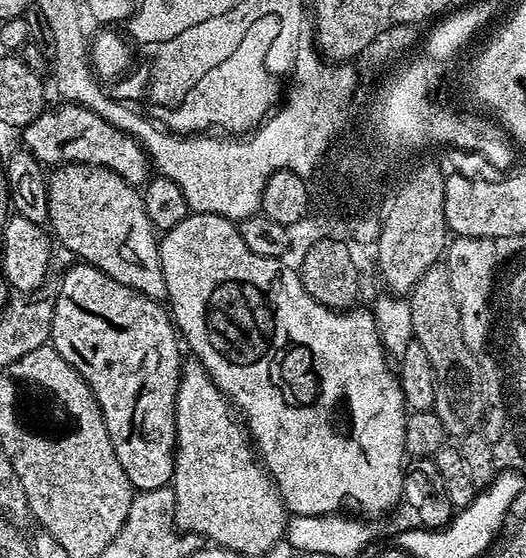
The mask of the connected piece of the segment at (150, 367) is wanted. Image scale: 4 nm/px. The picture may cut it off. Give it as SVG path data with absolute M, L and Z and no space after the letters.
M75 263L62 276L56 310L51 319L50 344L80 375L87 380L103 412L105 427L117 451L117 463L129 475L132 486L140 489L162 489L172 484L175 475L175 400L179 386L179 370L184 358L179 357L181 337L170 312L135 289L109 279L97 267Z

